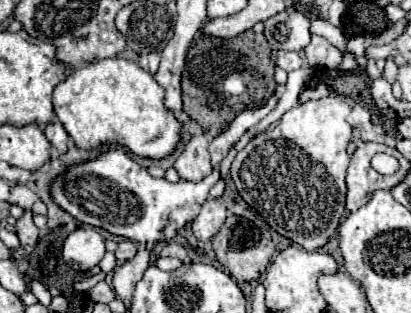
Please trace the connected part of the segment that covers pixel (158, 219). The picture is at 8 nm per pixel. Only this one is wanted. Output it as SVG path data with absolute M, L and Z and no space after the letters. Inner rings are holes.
M116 146L94 160L72 164L68 170L60 172L50 182L50 196L64 212L84 224L104 228L110 234L124 236L132 242L154 244L176 236L180 228L196 218L218 178L220 170L214 166L200 182L180 180L178 184L172 184L166 178L150 176L148 170L142 168L122 146ZM164 228L166 234L162 232Z

